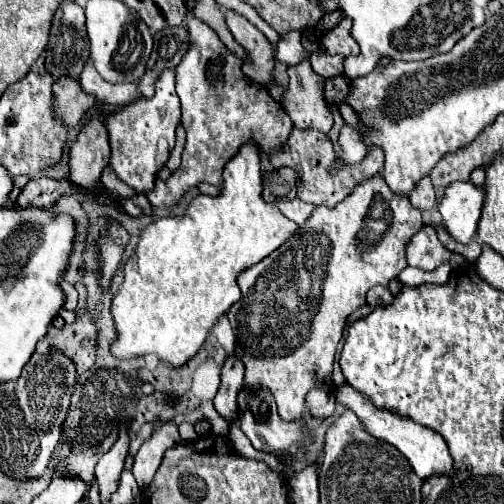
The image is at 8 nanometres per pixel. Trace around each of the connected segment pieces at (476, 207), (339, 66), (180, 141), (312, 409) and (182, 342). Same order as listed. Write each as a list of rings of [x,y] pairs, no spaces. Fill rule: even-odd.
[[[456,181],[446,187],[446,193],[438,205],[442,221],[450,235],[460,243],[470,243],[476,235],[480,209],[484,203],[484,187],[476,187],[472,181]]]
[[[316,51],[310,57],[310,65],[322,77],[344,75],[344,57],[340,55],[328,55],[324,51]]]
[[[176,137],[176,145],[168,157],[168,169],[170,171],[176,171],[180,167],[180,153],[184,149],[184,137]]]
[[[314,388],[306,395],[306,406],[311,416],[327,418],[331,416],[336,407],[336,398],[333,393],[327,393],[322,388]]]
[[[248,141],[240,147],[238,155],[224,165],[222,179],[224,183],[218,197],[198,195],[190,201],[184,215],[164,215],[140,229],[140,241],[130,259],[124,263],[124,281],[112,301],[112,313],[120,335],[112,347],[116,357],[130,359],[156,353],[160,361],[166,361],[172,367],[184,365],[198,353],[218,317],[240,299],[240,287],[236,283],[240,271],[262,261],[298,229],[296,223],[286,219],[274,205],[262,199],[260,149],[256,143]]]

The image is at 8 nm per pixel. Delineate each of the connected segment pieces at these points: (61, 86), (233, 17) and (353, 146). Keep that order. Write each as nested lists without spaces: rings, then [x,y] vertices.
[[[58,79],[52,89],[56,95],[54,113],[64,119],[68,129],[76,127],[82,115],[96,103],[96,99],[80,87],[80,79]]]
[[[232,9],[226,11],[226,23],[234,39],[248,51],[250,59],[244,61],[244,67],[242,67],[244,75],[248,75],[260,85],[268,85],[272,79],[272,69],[274,69],[272,43],[246,17],[242,17],[240,13]]]
[[[346,125],[340,133],[340,139],[344,139],[344,145],[346,149],[342,151],[340,159],[342,161],[348,161],[350,165],[354,163],[360,163],[364,159],[364,155],[368,153],[368,147],[364,145],[364,139],[362,139],[362,133],[350,125]]]

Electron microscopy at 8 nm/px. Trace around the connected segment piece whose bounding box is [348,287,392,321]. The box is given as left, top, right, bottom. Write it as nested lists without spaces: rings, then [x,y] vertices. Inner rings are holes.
[[[372,287],[372,289],[368,291],[368,295],[366,295],[364,307],[356,309],[356,313],[352,313],[352,315],[348,317],[348,321],[356,321],[356,319],[368,315],[372,309],[376,309],[380,303],[390,303],[390,301],[392,301],[392,293],[388,291],[388,287]]]

